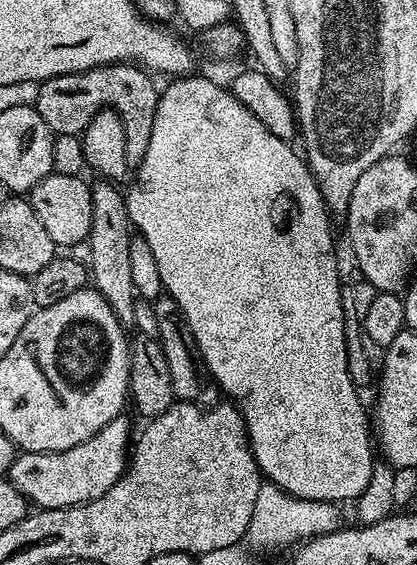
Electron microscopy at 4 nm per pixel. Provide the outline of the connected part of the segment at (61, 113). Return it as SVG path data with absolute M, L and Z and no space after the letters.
M135 63L96 65L95 68L88 69L85 73L67 73L66 75L58 75L39 82L40 90L38 91L38 99L34 108L38 111L38 115L42 115L43 121L46 122L46 127L50 127L50 131L56 137L77 135L76 85L80 85L80 97L84 100L84 105L88 108L87 112L89 114L97 113L99 109L109 108L120 116L122 123L126 127L126 159L129 166L139 167L146 155L146 147L150 147L150 131L154 131L154 115L160 102L161 90L158 85L156 89L156 85L152 80L154 80L153 74Z

